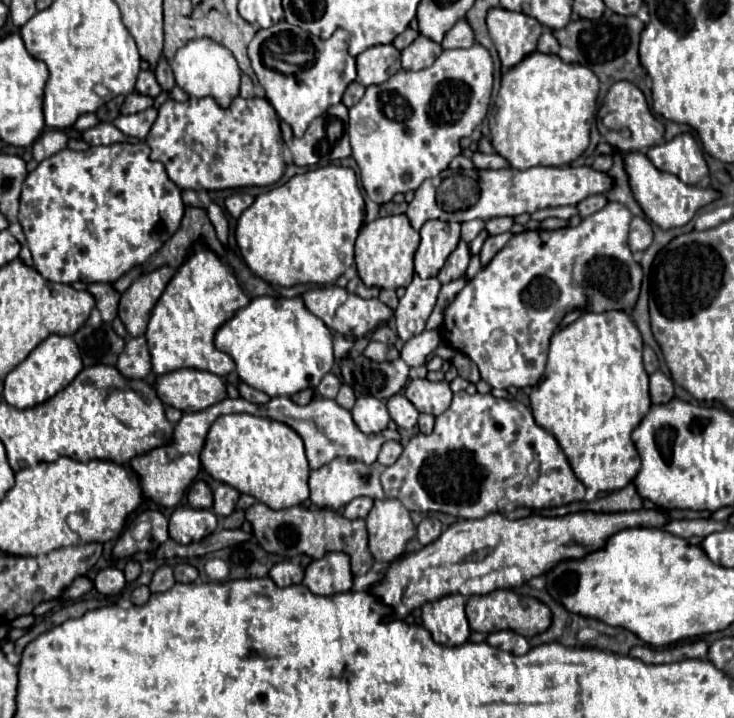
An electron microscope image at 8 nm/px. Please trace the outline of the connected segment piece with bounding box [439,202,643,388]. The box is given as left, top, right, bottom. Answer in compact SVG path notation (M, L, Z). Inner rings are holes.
M607 202L605 208L601 208L599 212L595 212L595 214L591 214L591 216L583 218L577 226L567 226L567 228L561 228L561 230L527 230L527 232L521 232L521 234L511 236L511 240L507 242L507 246L489 262L487 268L479 270L479 274L477 274L473 280L469 280L469 282L465 284L465 288L455 296L453 304L445 310L445 320L443 320L443 326L439 328L441 336L445 338L447 344L451 344L453 348L457 348L457 350L463 352L465 356L469 356L469 358L479 366L481 378L483 378L487 384L491 384L493 388L509 388L509 386L525 388L525 386L535 386L535 384L541 380L543 370L545 370L549 340L551 340L551 336L553 336L557 324L565 318L565 314L569 314L569 312L575 310L575 308L581 308L581 310L587 310L587 312L591 312L591 310L593 310L593 312L609 312L609 310L631 312L631 308L635 306L637 296L639 296L639 288L641 288L643 270L641 270L641 264L633 260L633 254L631 254L631 250L629 250L629 246L627 246L627 234L629 234L631 218L633 218L631 212L629 212L623 204L619 204L619 202ZM595 260L599 262L599 266L591 266ZM495 330L501 330L501 332L505 332L505 334L511 334L511 336L515 338L515 342L517 342L517 352L513 354L513 366L507 368L507 370L497 370L497 368L493 368L491 358L489 358L489 352L485 350L485 342L491 338L491 334L493 334Z

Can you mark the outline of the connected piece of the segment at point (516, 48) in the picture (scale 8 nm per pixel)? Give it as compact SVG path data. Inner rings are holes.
M493 8L487 14L487 28L503 68L513 68L537 50L543 26L521 12Z

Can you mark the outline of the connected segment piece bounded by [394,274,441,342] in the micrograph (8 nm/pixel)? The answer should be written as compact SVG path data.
M417 274L413 276L413 282L407 286L405 296L399 300L399 306L394 312L396 330L403 342L425 330L439 290L441 284L437 278L423 280Z

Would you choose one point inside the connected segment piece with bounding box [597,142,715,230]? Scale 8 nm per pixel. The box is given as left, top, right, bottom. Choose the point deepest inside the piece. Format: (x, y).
(668, 202)

